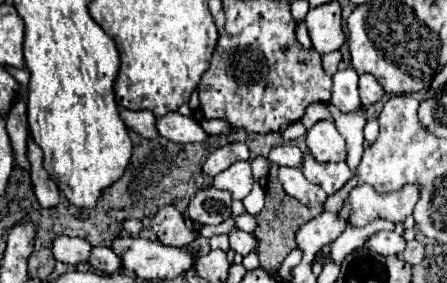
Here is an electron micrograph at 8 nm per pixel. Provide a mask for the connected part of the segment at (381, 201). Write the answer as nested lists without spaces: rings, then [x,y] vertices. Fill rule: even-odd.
[[[362,184],[356,186],[342,202],[338,216],[344,218],[354,228],[364,226],[376,218],[384,218],[398,224],[412,214],[418,198],[420,198],[420,188],[416,188],[414,184],[406,184],[402,190],[386,194],[376,192],[368,184]]]

